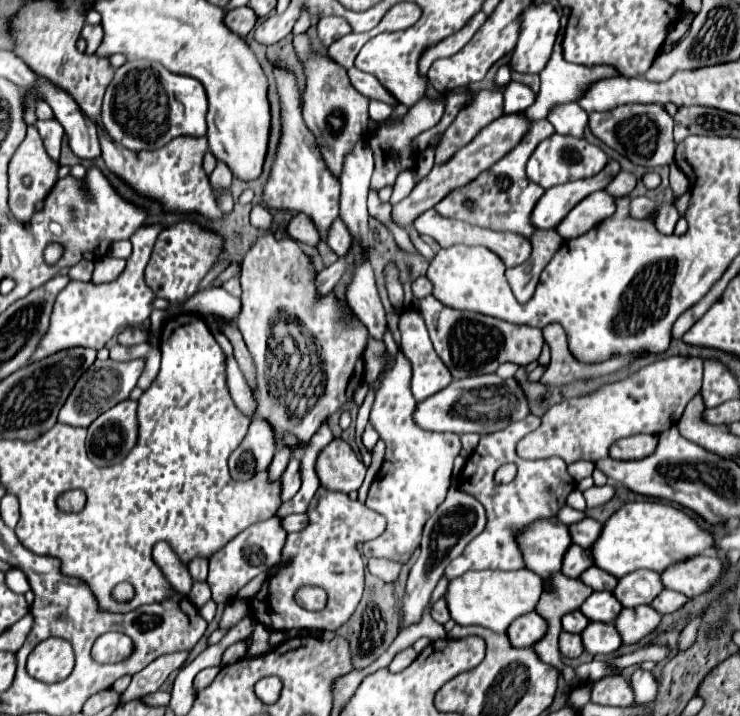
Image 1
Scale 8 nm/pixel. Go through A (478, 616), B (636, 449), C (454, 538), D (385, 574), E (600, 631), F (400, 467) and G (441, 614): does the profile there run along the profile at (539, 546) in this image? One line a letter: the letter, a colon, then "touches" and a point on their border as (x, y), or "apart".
A: touches (536, 573)
B: apart
C: apart
D: apart
E: apart
F: apart
G: apart

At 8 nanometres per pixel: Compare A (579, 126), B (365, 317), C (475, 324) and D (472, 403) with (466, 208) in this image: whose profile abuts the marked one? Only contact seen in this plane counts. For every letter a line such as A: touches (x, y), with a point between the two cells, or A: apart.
A: touches (551, 125)
B: apart
C: apart
D: apart

